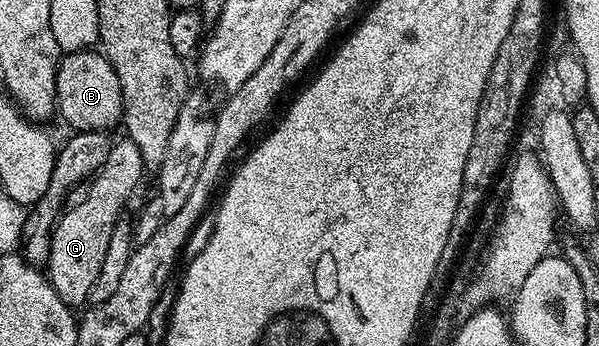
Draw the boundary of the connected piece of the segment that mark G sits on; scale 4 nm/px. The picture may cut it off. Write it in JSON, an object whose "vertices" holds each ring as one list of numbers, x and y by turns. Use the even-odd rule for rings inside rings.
{"vertices":[[126,136,120,138,120,142,118,139,112,145,102,168,86,183,82,191,84,194,60,213,55,231,51,234,45,273,51,279,51,287,57,296,61,296,61,300,65,300,65,304,72,308,82,307,82,302,86,303,90,299,93,284,97,284,97,275,101,273,101,264,105,264,109,236,113,236,115,225,121,220,122,214,119,213,145,175,141,152,135,141]]}

